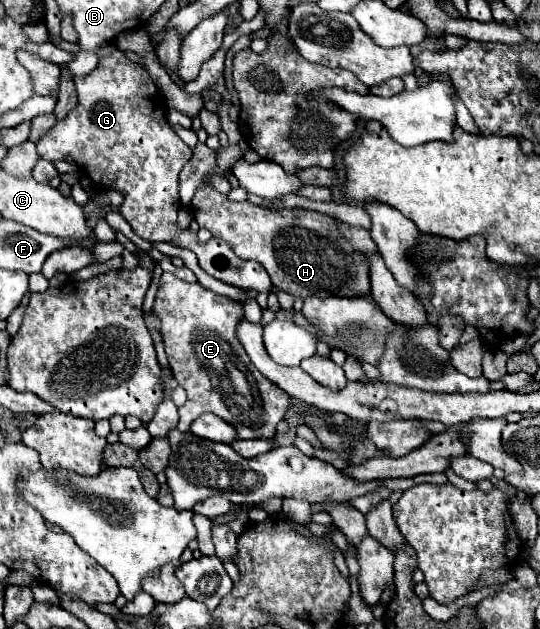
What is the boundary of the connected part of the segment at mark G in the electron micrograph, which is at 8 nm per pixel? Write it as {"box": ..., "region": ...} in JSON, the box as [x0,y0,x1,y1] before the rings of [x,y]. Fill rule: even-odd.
{"box":[37,49,271,291],"region":[[[115,49],[109,57],[103,57],[99,65],[85,77],[75,79],[79,103],[69,115],[55,123],[39,141],[37,141],[37,153],[41,159],[47,161],[73,161],[81,171],[87,173],[87,177],[93,181],[99,189],[115,189],[123,193],[123,203],[119,207],[119,213],[127,219],[127,223],[133,227],[133,231],[147,239],[147,241],[175,241],[179,247],[195,251],[199,265],[203,271],[213,275],[215,279],[221,279],[223,283],[235,285],[239,289],[255,289],[255,291],[269,291],[271,279],[267,271],[257,261],[243,261],[237,255],[233,255],[231,247],[221,241],[213,239],[213,243],[199,243],[197,235],[191,231],[181,231],[177,227],[177,211],[181,207],[179,201],[179,173],[183,165],[191,159],[191,149],[181,141],[181,137],[165,123],[165,101],[159,97],[159,89],[151,81],[149,73],[143,65],[133,63],[125,57],[121,49]]]}

